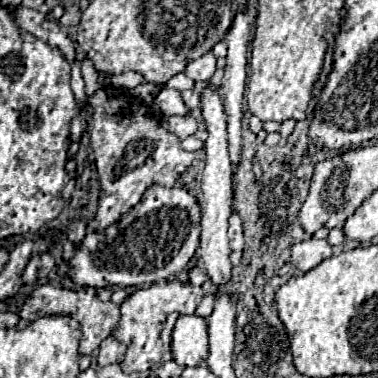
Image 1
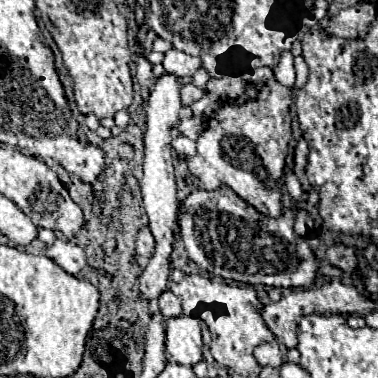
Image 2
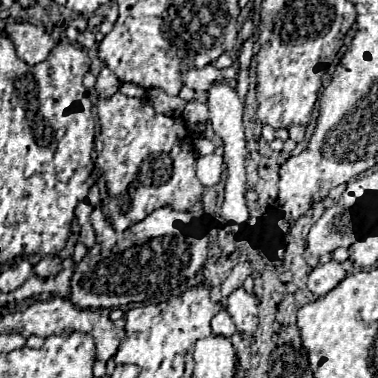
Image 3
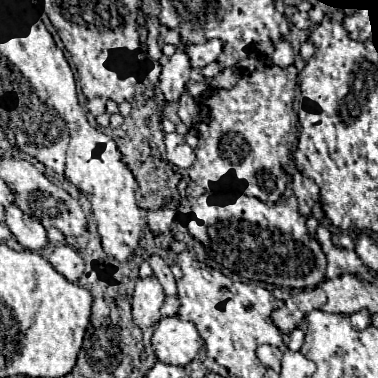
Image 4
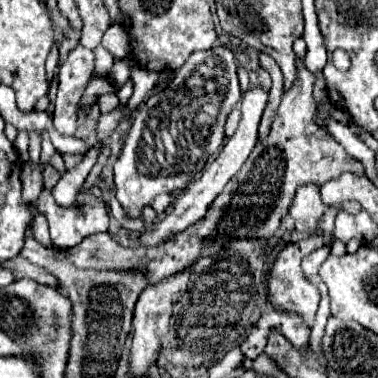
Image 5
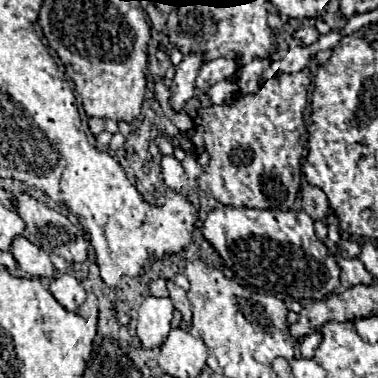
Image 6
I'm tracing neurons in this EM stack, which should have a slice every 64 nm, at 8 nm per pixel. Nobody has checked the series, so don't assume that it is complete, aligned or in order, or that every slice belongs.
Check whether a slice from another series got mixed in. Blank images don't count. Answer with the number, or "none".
5

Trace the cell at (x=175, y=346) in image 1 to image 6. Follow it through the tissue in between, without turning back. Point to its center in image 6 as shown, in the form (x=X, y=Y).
(x=181, y=355)

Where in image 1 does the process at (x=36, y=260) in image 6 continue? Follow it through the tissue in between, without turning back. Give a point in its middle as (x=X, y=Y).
(x=368, y=221)

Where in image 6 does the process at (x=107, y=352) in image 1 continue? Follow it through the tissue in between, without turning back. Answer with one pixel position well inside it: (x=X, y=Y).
(x=281, y=365)

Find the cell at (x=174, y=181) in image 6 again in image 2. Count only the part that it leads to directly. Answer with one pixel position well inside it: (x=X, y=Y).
(x=185, y=148)

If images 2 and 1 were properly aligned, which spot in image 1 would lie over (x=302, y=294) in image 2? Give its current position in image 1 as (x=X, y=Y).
(x=75, y=294)

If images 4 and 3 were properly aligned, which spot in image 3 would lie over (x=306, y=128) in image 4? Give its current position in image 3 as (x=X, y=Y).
(x=85, y=148)

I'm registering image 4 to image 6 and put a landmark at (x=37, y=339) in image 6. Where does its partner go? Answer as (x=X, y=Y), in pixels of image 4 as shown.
(x=37, y=313)

